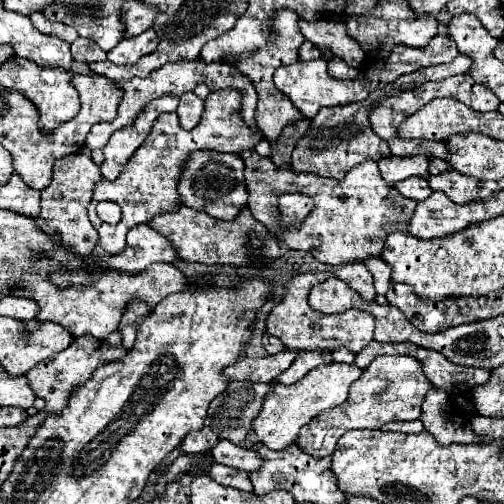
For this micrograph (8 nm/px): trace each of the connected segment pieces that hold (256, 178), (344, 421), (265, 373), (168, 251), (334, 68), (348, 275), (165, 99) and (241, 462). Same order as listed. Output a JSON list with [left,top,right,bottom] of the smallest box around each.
[[240,151,418,265],[298,355,434,457],[222,351,296,383],[90,223,180,275],[328,57,358,79],[344,263,376,303],[100,95,178,181],[234,445,264,473]]

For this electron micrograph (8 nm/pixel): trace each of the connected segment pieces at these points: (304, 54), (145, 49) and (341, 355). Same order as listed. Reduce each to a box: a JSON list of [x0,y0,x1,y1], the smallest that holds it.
[[298,41,322,61],[108,29,158,65],[332,347,356,363]]

